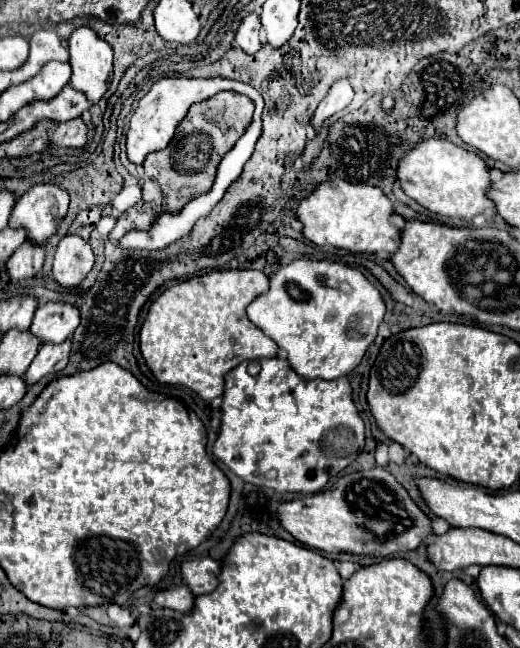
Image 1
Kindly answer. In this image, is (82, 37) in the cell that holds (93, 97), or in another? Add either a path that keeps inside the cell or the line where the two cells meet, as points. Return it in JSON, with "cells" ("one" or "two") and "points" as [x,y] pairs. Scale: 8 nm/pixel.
{"cells":"one","points":[[88,67]]}

